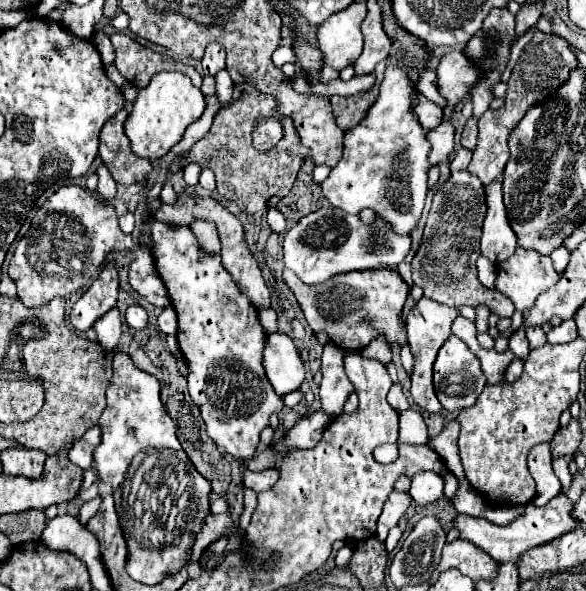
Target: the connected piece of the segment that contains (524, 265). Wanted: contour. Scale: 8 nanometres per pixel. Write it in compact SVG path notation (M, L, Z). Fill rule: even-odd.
M518 247L510 259L498 265L496 289L514 303L516 311L528 313L538 295L548 291L558 277L550 257Z

